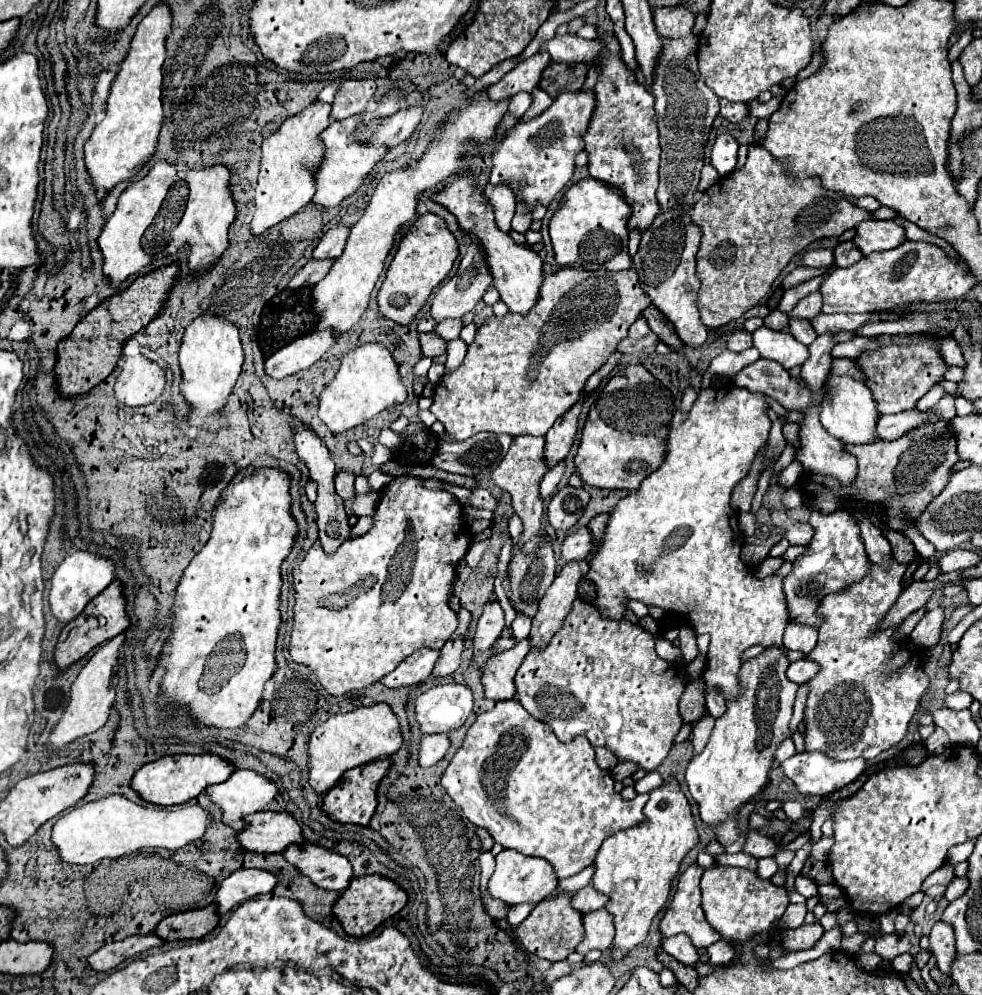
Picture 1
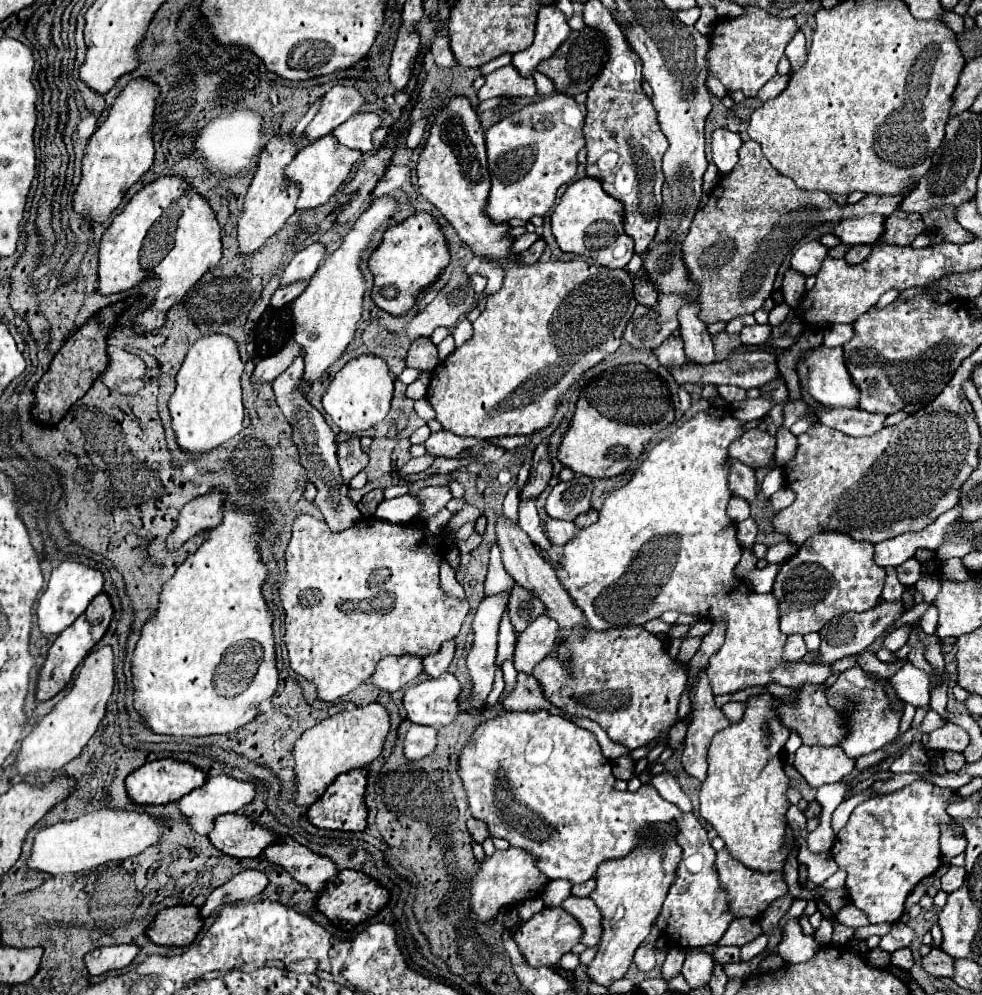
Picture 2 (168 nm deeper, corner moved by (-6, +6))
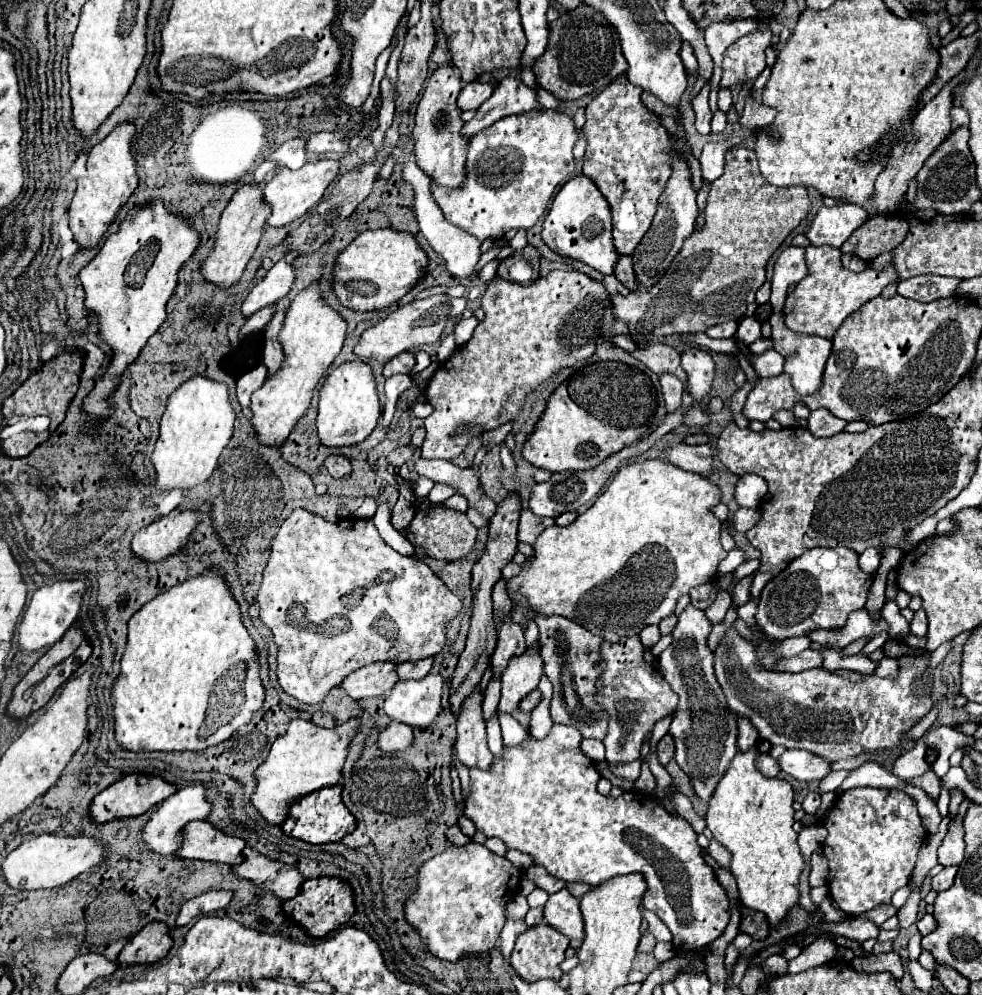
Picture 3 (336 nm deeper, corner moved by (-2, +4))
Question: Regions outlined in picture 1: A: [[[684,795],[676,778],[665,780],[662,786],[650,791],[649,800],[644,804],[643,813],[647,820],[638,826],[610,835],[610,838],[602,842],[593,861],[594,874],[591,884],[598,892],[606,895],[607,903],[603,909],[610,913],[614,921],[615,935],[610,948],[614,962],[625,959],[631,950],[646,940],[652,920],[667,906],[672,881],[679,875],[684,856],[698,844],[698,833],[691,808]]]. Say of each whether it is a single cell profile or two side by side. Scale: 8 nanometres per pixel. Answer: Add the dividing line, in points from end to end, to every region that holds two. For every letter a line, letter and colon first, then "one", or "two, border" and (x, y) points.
A: one

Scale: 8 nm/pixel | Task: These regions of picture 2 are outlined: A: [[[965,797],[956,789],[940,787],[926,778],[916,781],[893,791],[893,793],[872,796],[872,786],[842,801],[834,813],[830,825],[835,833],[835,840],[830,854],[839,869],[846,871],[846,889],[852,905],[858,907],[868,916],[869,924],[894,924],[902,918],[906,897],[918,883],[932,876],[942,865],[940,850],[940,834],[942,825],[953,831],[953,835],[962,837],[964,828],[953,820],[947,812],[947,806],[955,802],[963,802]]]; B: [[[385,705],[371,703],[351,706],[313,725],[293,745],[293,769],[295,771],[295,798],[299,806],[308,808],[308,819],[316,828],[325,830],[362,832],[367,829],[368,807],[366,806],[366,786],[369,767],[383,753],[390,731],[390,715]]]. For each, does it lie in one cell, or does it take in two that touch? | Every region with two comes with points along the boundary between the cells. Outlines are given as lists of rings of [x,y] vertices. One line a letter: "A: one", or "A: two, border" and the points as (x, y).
A: two, border (872, 796), (866, 798), (849, 814), (844, 826), (835, 835)
B: two, border (366, 768), (354, 768), (342, 772), (308, 808)

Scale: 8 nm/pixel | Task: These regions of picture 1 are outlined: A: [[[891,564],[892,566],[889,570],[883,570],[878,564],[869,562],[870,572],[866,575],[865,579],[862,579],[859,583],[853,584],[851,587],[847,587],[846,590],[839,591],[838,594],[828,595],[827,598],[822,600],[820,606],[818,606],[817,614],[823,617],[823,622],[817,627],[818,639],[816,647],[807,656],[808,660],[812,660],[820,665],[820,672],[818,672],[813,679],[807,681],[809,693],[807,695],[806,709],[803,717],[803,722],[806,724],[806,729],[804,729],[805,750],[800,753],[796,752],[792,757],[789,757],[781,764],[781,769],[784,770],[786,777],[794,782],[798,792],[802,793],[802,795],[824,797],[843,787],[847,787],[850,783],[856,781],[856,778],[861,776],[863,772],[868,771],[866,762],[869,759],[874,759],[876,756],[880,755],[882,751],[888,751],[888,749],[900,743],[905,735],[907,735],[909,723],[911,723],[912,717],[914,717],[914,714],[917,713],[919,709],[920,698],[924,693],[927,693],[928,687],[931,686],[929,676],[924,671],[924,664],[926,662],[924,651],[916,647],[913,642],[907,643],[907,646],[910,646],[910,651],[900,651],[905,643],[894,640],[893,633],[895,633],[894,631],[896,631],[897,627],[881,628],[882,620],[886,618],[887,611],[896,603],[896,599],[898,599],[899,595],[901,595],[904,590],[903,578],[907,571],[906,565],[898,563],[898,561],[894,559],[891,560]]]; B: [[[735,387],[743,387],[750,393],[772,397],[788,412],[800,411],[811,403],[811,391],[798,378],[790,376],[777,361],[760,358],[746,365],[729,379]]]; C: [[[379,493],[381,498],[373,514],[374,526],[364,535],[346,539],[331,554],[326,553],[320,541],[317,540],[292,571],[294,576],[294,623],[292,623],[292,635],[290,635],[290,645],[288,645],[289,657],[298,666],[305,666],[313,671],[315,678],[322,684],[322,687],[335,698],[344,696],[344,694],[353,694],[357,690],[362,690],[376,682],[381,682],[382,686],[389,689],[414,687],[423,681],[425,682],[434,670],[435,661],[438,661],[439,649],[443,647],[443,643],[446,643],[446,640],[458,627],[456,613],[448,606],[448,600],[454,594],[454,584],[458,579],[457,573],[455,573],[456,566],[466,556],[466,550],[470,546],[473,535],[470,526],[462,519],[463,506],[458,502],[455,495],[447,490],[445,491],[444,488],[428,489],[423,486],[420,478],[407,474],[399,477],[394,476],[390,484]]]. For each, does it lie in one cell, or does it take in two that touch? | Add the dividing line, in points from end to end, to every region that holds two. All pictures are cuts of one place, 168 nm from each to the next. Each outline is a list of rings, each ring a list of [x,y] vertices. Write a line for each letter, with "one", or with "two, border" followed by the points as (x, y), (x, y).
A: two, border (804, 750), (825, 752), (839, 760), (862, 757), (866, 761)
B: one
C: two, border (438, 650), (425, 646), (418, 648), (387, 672), (379, 681)

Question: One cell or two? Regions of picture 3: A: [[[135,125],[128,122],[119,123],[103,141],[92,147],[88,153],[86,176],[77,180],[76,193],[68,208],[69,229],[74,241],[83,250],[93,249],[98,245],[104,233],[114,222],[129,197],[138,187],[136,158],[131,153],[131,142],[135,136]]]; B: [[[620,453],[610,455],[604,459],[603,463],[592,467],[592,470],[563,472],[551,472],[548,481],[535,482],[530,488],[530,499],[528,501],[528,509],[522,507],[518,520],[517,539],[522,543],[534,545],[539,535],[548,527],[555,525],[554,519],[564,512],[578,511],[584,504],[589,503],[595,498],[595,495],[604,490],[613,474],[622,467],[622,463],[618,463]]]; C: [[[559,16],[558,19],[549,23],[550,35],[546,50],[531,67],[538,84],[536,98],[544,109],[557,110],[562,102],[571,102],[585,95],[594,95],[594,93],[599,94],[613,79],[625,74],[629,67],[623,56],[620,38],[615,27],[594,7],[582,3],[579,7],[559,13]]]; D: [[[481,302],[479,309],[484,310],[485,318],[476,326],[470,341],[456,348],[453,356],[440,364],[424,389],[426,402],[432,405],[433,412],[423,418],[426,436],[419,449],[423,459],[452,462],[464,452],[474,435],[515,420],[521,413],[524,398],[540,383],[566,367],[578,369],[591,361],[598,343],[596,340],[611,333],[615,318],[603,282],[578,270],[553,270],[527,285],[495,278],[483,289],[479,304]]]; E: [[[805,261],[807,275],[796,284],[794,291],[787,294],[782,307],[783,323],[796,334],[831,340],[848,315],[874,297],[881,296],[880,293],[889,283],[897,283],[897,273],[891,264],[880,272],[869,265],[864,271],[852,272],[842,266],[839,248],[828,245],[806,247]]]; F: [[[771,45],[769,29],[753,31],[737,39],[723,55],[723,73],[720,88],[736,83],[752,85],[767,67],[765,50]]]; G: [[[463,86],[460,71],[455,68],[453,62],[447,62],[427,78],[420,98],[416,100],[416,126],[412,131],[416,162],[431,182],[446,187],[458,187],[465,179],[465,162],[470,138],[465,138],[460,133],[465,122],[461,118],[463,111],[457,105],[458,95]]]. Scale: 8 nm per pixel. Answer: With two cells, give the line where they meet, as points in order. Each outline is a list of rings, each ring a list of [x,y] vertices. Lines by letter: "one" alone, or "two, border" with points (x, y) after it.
A: one
B: two, border (528, 509), (540, 516), (548, 516), (553, 519)
C: two, border (538, 88), (548, 90), (562, 101)
D: one
E: one
F: one
G: one

